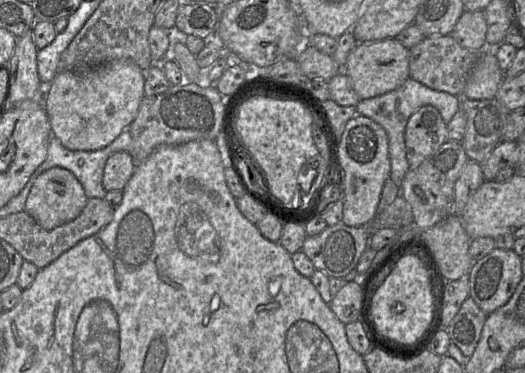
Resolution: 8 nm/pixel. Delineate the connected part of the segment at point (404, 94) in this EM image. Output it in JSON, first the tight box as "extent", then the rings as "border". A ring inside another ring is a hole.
{"extent":[355,77,460,195],"border":[[[409,77],[397,89],[372,98],[361,99],[359,103],[355,106],[357,114],[372,119],[373,121],[377,122],[385,129],[388,136],[388,151],[389,151],[389,158],[390,158],[390,165],[391,165],[390,178],[400,188],[400,195],[401,195],[401,185],[402,185],[403,178],[408,172],[408,170],[410,169],[407,161],[407,156],[406,156],[405,127],[409,117],[424,105],[434,106],[440,112],[443,121],[447,125],[450,122],[450,120],[453,118],[455,113],[460,109],[460,97],[452,95],[447,92],[433,90]]]}

